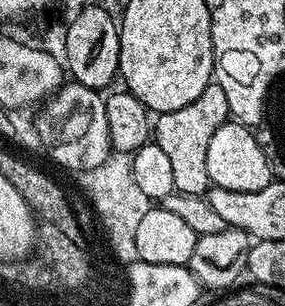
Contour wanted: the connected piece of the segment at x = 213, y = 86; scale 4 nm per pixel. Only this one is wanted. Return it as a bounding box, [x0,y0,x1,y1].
[151,81,230,195]

